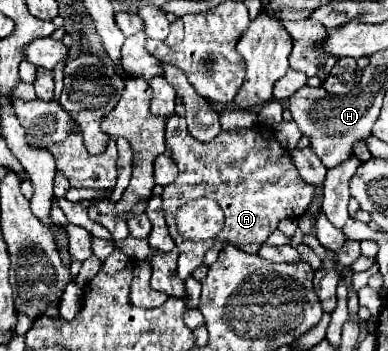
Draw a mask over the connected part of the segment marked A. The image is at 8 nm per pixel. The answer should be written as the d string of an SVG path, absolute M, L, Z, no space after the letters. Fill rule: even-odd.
M172 115L168 119L166 145L172 151L172 159L176 161L180 175L176 177L176 181L164 187L162 201L164 201L164 216L168 230L180 251L178 257L180 279L190 277L192 271L202 265L204 253L212 245L264 243L268 235L278 227L278 221L286 217L298 219L300 215L306 213L310 201L314 199L316 187L302 181L298 169L292 163L290 153L278 143L272 131L260 131L260 129L268 129L268 127L258 127L258 131L256 127L222 131L218 139L212 139L210 143L202 143L188 133L184 117ZM212 199L220 199L220 207L224 209L224 213L218 207L218 203ZM224 215L226 215L226 223L224 223Z

